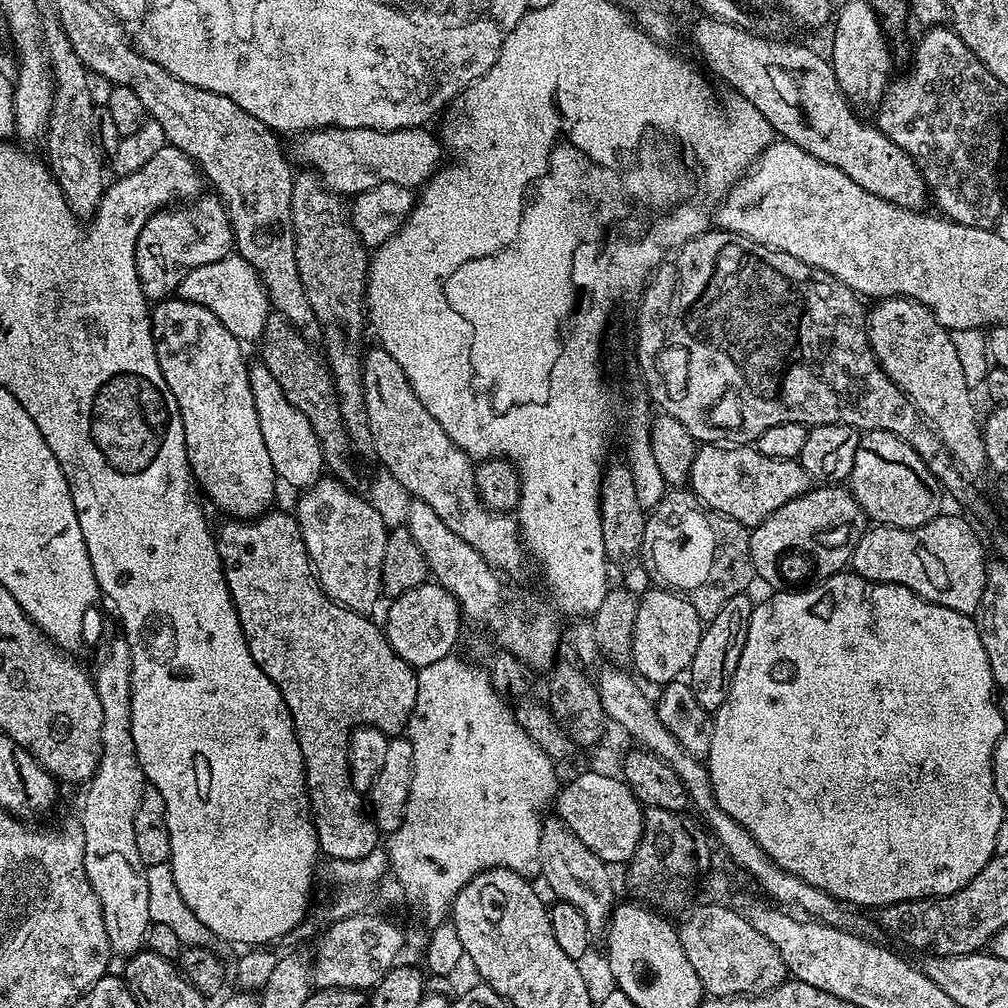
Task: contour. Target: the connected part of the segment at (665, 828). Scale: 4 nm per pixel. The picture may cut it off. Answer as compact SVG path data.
M645 807L644 833L636 847L636 853L626 865L628 884L636 888L637 894L641 896L637 897L649 905L659 906L668 914L687 902L692 880L698 879L700 875L703 877L712 864L713 845L709 833L695 815L688 815L665 808Z

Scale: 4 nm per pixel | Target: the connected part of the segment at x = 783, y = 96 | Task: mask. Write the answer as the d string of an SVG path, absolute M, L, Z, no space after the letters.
M704 14L699 18L701 20L692 28L692 40L700 50L701 58L708 63L709 69L707 68L707 71L711 73L713 77L716 75L718 79L725 80L725 82L732 87L731 91L733 93L739 94L746 102L750 102L754 108L762 114L762 118L766 118L766 122L770 122L773 133L775 133L779 139L788 140L794 146L806 150L806 154L814 154L814 158L818 158L822 162L826 162L830 166L842 170L842 174L846 174L846 178L850 178L850 182L858 182L858 186L862 186L862 190L870 190L870 194L874 194L878 198L882 198L894 206L920 210L925 207L925 205L923 205L924 203L929 203L930 193L928 191L928 183L924 180L923 174L920 173L920 167L916 165L914 158L910 158L910 154L906 154L906 150L902 150L902 146L895 144L887 131L879 132L878 129L871 128L868 124L863 124L863 122L856 117L859 115L854 111L852 105L849 104L847 98L844 97L844 93L841 92L840 87L838 86L838 78L834 74L831 63L829 63L825 57L823 60L814 49L807 48L804 44L791 44L788 40L771 40L768 36L755 36L755 31L740 28L737 24L731 24L725 20L718 20L715 16Z

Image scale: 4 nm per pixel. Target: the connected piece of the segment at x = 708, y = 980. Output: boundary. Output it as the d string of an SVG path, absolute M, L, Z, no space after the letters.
M724 902L700 904L679 925L682 950L694 966L694 974L702 982L705 993L712 998L738 996L765 996L779 984L785 983L788 967L782 962L782 954L744 917L743 911L727 908Z

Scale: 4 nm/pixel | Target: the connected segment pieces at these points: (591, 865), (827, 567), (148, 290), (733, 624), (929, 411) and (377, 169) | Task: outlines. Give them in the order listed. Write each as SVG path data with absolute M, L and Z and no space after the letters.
M558 818L551 819L545 819L540 829L540 876L548 883L548 888L556 895L557 901L570 902L570 906L575 906L582 918L586 918L586 926L590 926L593 937L603 937L618 900L616 888L612 885L613 869L602 858L598 858L598 854L582 846L582 838L574 835L562 821Z
M813 486L808 489L806 494L786 502L786 506L774 510L774 514L770 514L770 518L764 520L762 525L762 533L764 532L764 580L768 584L781 583L779 562L791 552L809 557L817 577L833 576L845 571L851 565L854 546L858 546L865 531L866 517L862 506L852 497L852 493L847 487Z
M204 194L179 206L161 208L142 226L136 243L136 269L144 295L152 302L171 297L190 270L226 258L233 248L232 222L219 196Z
M748 592L734 594L712 620L703 625L698 642L698 650L694 650L692 664L686 673L687 683L692 685L694 698L710 713L716 711L726 702L726 694L730 694L730 686L734 682L734 670L738 670L738 658L742 658L742 646L746 646L748 627L754 607Z
M889 296L873 303L868 312L868 341L876 361L882 370L898 387L910 398L910 402L924 415L924 419L933 425L936 433L942 438L946 450L952 455L961 469L976 468L987 465L986 446L981 421L976 420L976 404L972 401L973 393L970 391L967 380L959 362L958 351L951 341L952 333L943 328L934 318L932 311L919 304L917 300L908 300L904 296Z
M427 127L399 128L383 132L373 128L318 128L297 135L291 155L295 163L313 170L339 196L355 196L390 182L403 188L423 185L441 167L446 156L441 141L428 133Z

